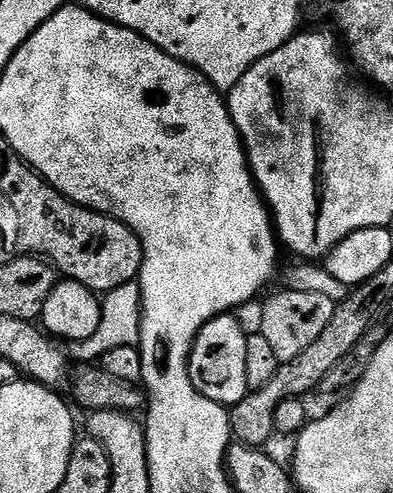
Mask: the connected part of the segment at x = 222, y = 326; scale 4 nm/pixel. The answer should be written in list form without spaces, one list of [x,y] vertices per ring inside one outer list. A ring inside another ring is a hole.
[[[234,313],[219,314],[196,336],[191,349],[191,379],[209,400],[225,407],[236,406],[249,393],[245,384],[245,344],[248,331],[243,330]]]

